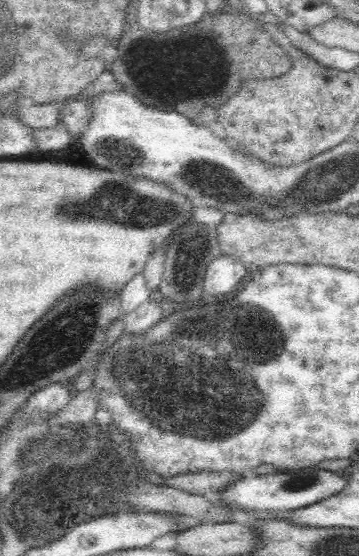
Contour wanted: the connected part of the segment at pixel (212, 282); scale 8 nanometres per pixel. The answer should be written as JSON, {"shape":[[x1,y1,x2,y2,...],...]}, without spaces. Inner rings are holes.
{"shape":[[221,254,207,268,204,277,205,293,209,297,225,297,231,293,239,283,248,279,250,271,245,264,236,260,234,257]]}

